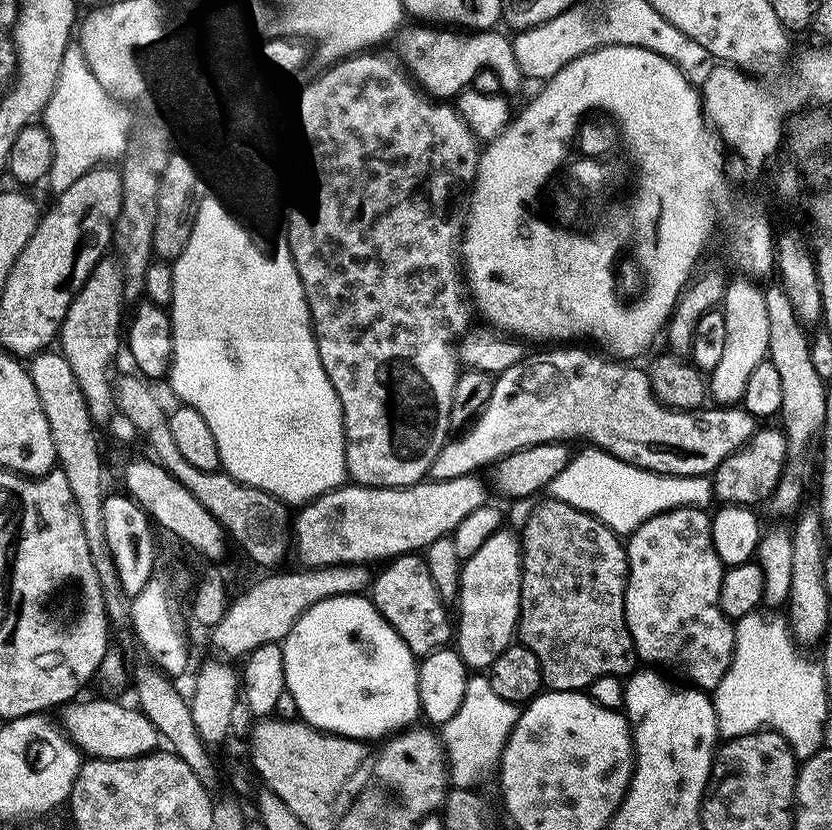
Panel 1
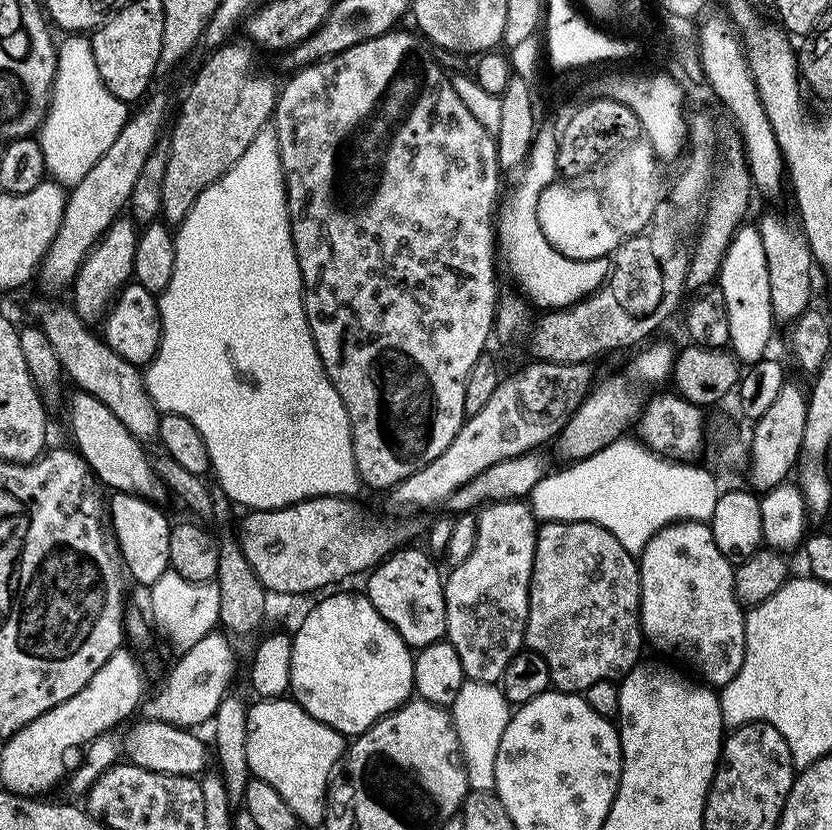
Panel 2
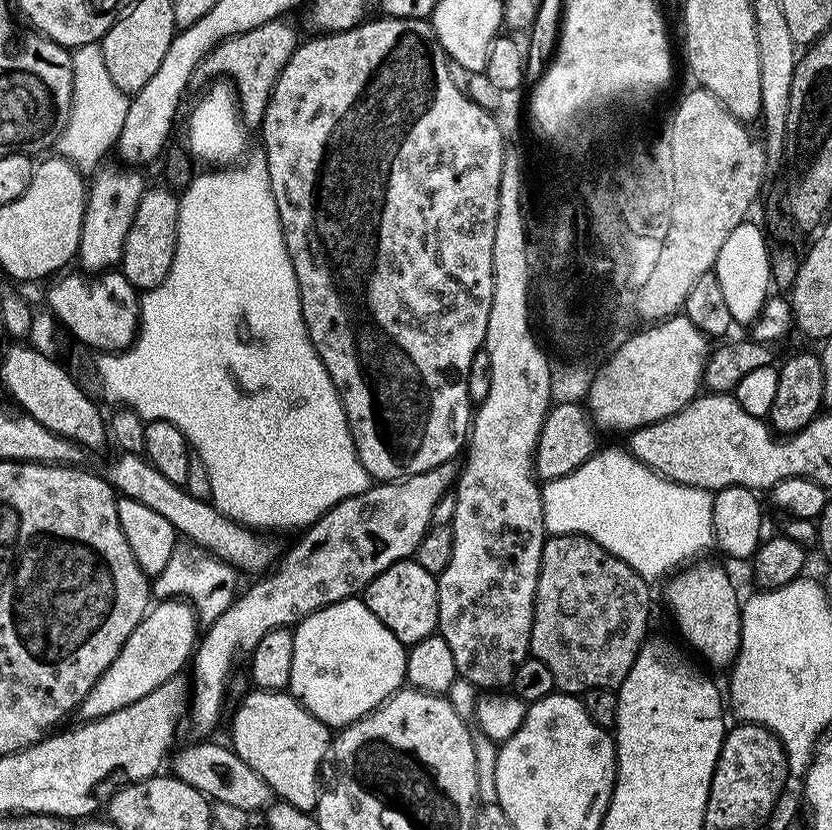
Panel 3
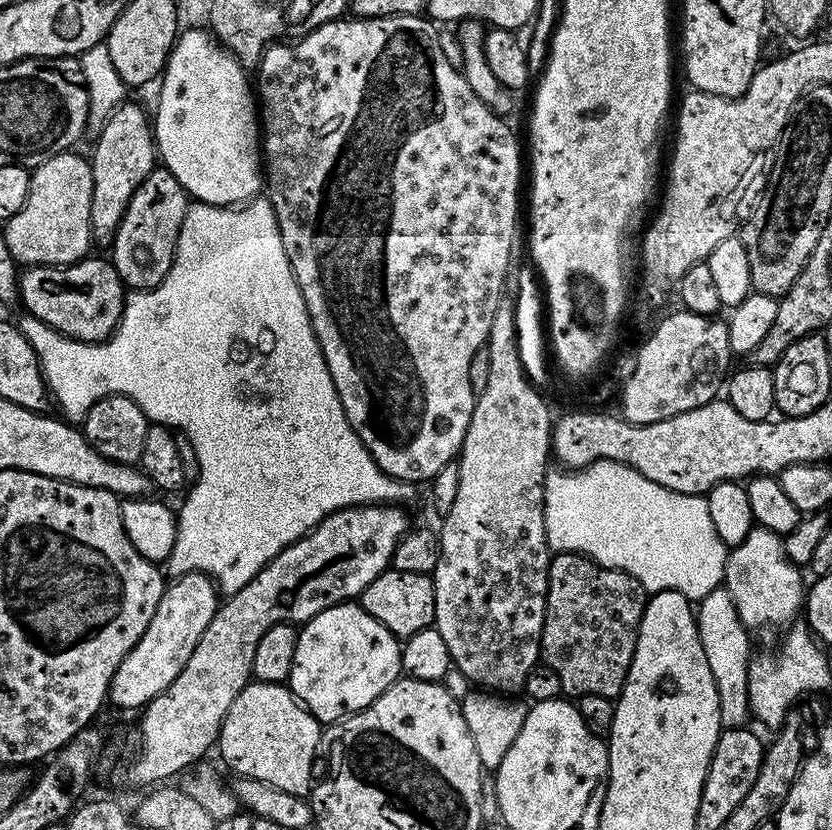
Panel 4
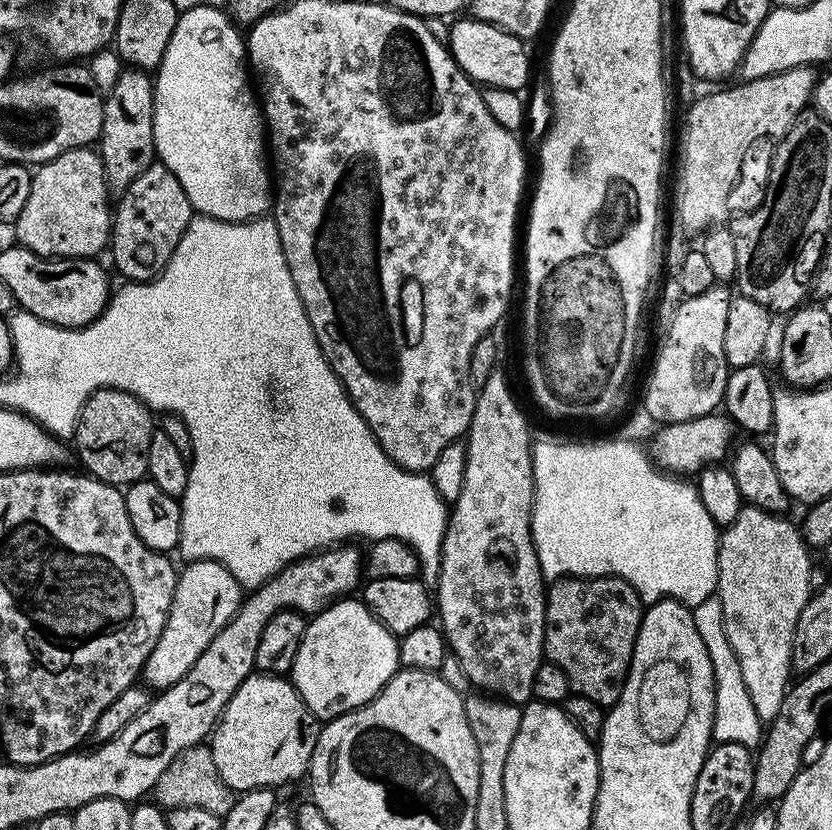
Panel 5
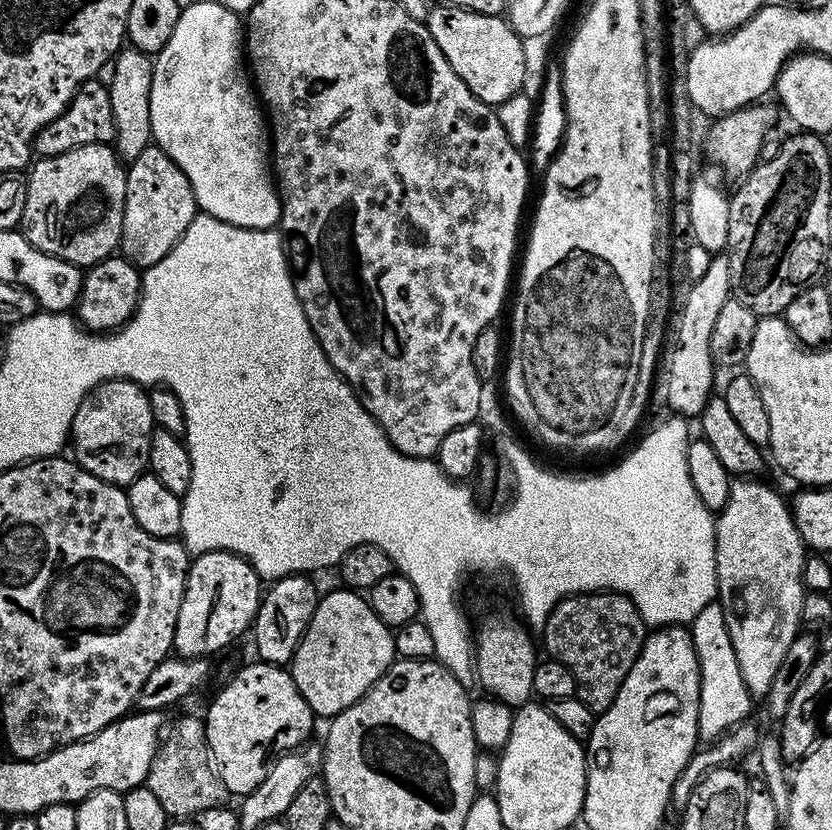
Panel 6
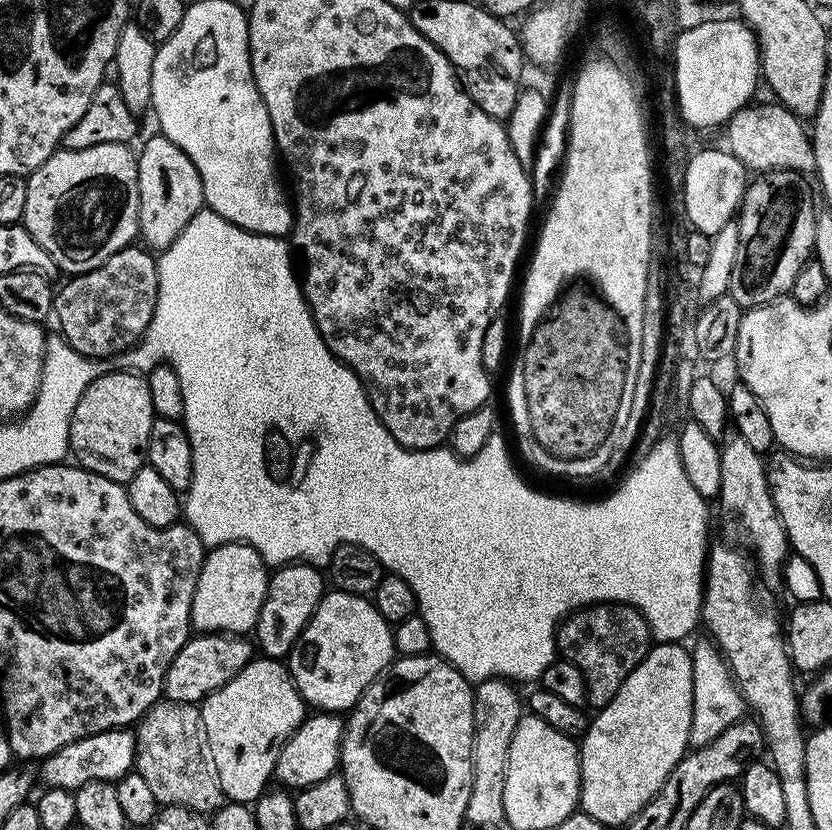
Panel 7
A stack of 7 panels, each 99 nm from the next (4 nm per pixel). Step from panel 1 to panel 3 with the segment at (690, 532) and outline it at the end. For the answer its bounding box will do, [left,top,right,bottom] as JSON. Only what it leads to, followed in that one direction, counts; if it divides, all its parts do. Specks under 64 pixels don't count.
[664,562,742,670]

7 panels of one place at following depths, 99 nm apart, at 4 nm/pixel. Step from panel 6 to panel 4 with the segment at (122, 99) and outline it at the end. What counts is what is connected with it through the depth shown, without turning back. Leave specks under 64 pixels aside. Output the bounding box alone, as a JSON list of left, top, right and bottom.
[90,102,158,246]

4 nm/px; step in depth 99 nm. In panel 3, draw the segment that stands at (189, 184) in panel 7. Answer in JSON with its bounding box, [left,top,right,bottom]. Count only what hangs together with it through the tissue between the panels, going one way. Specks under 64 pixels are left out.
[119,187,180,290]

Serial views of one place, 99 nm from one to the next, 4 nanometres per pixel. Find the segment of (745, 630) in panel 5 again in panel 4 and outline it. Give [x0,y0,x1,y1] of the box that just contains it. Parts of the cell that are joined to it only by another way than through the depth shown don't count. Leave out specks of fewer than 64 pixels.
[723,526,804,629]

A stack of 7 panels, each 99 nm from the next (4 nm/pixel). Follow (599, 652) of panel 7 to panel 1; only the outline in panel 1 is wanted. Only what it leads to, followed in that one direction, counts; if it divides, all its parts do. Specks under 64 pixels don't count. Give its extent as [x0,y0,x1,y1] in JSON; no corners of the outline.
[516,498,638,692]

